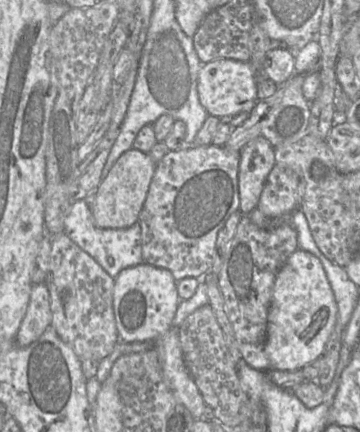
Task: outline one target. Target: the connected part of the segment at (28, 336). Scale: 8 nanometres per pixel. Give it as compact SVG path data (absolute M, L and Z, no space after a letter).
M46 283L34 284L29 305L16 335L16 345L26 347L52 326L51 298Z

